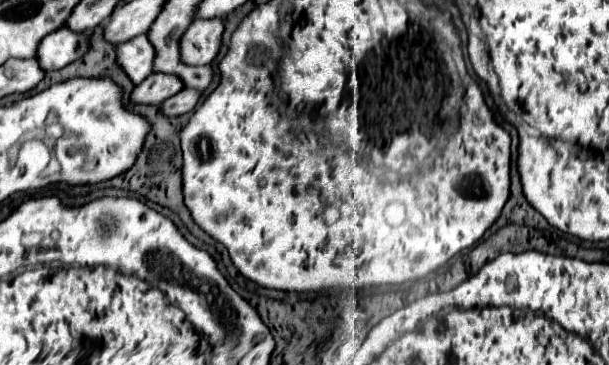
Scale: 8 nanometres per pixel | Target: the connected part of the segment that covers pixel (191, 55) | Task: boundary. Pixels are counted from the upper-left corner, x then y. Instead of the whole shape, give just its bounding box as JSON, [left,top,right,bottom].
[182,17,226,65]

